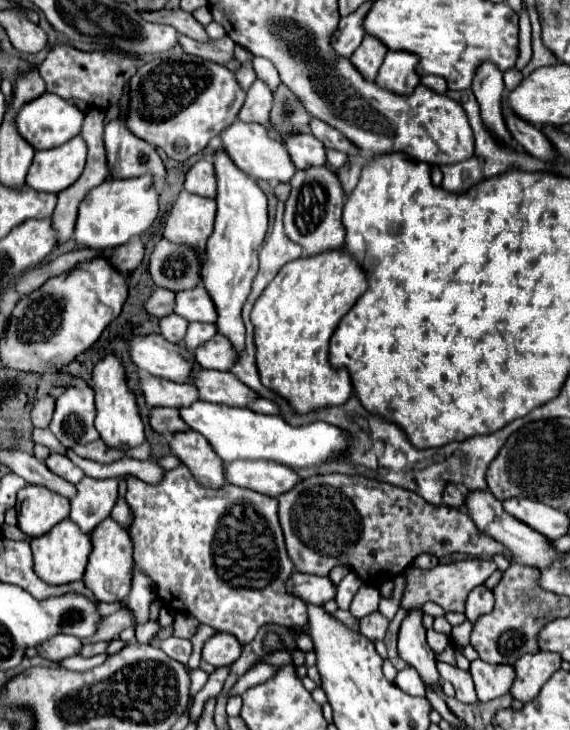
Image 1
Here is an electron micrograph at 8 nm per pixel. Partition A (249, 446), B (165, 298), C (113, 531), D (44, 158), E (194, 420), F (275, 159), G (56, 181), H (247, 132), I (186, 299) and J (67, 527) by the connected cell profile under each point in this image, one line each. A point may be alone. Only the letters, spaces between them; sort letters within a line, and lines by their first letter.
A E
B
C
D G
F H
I
J

